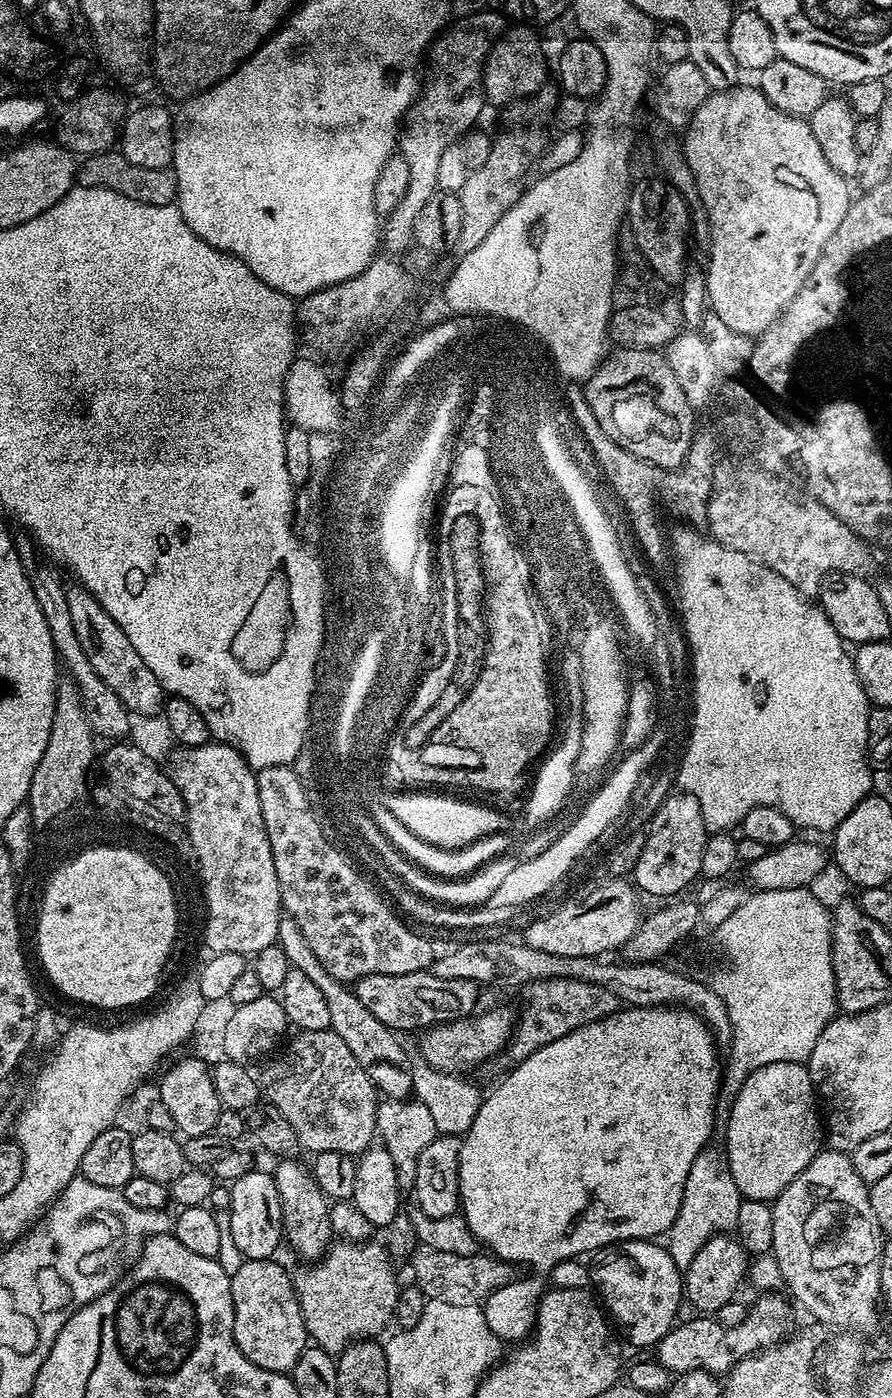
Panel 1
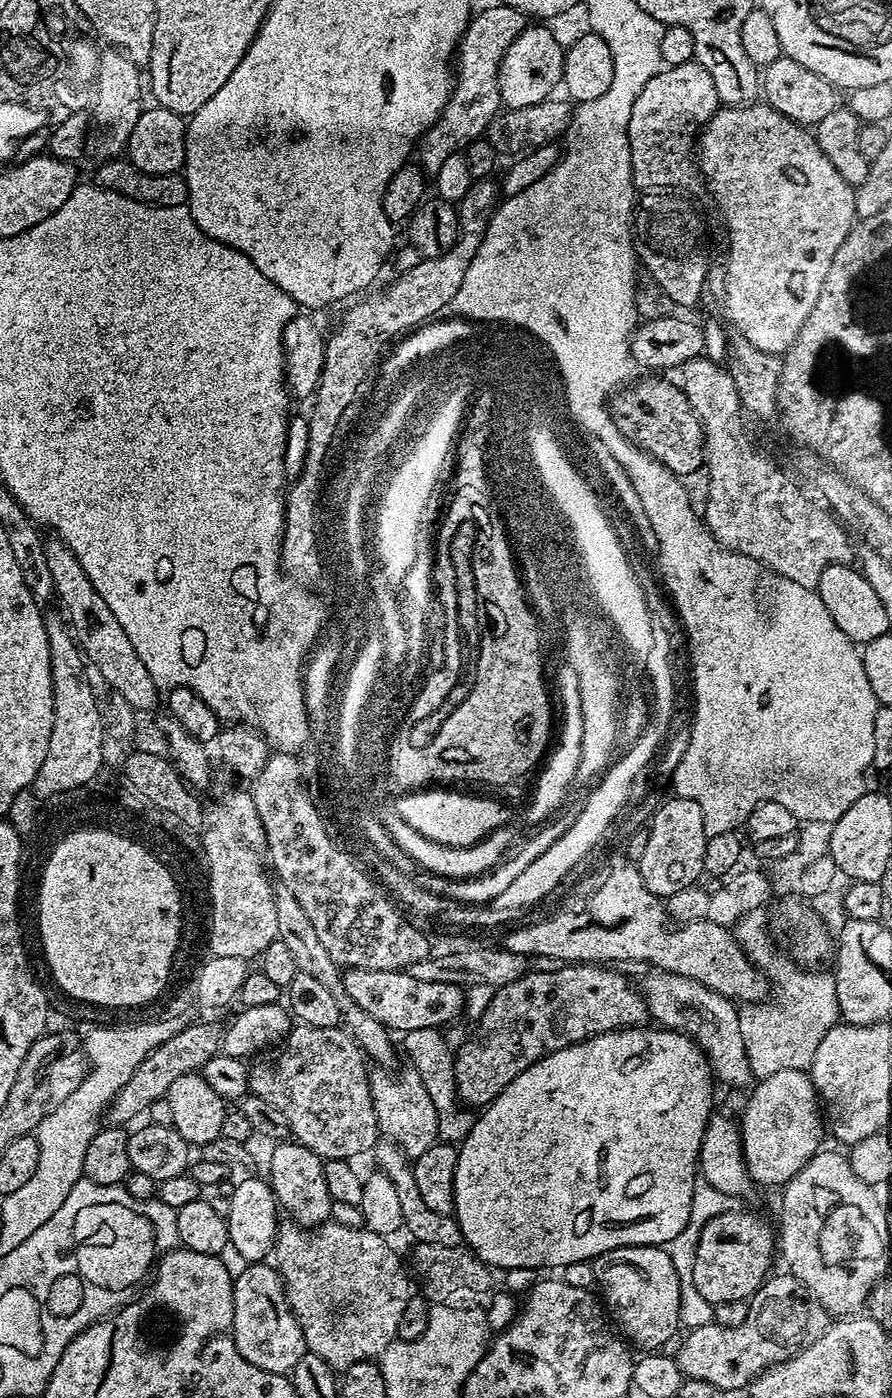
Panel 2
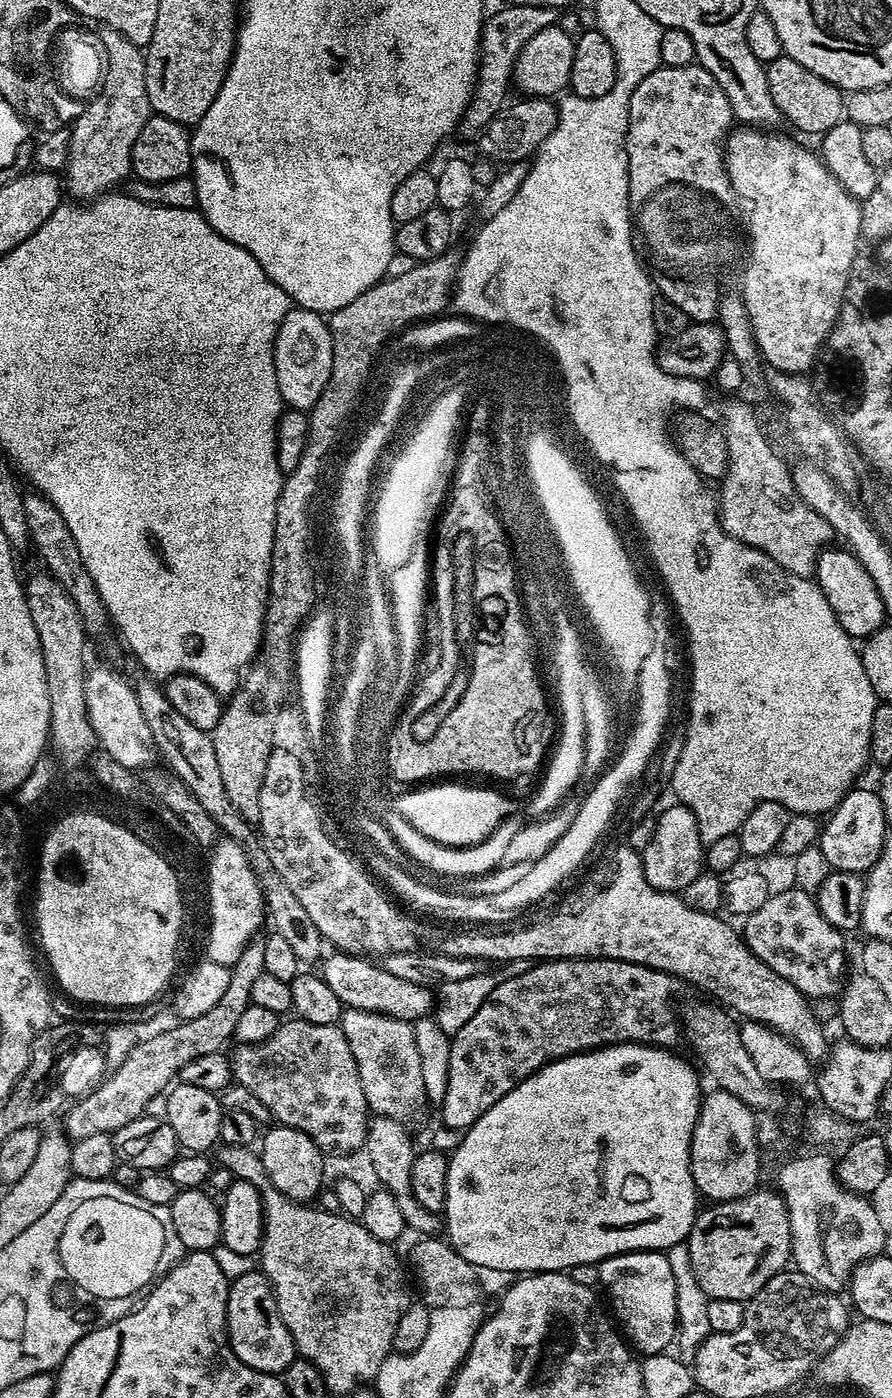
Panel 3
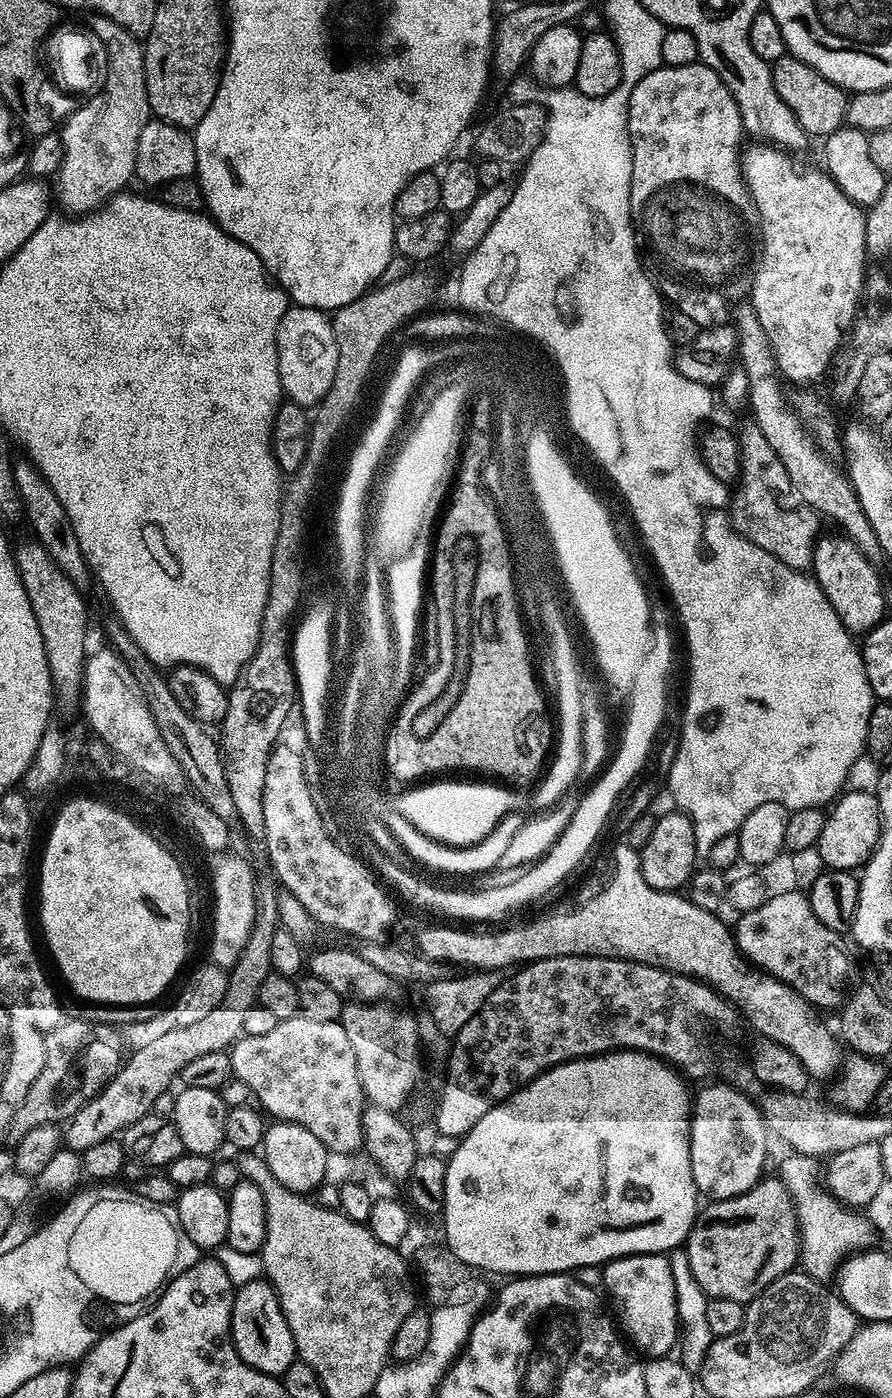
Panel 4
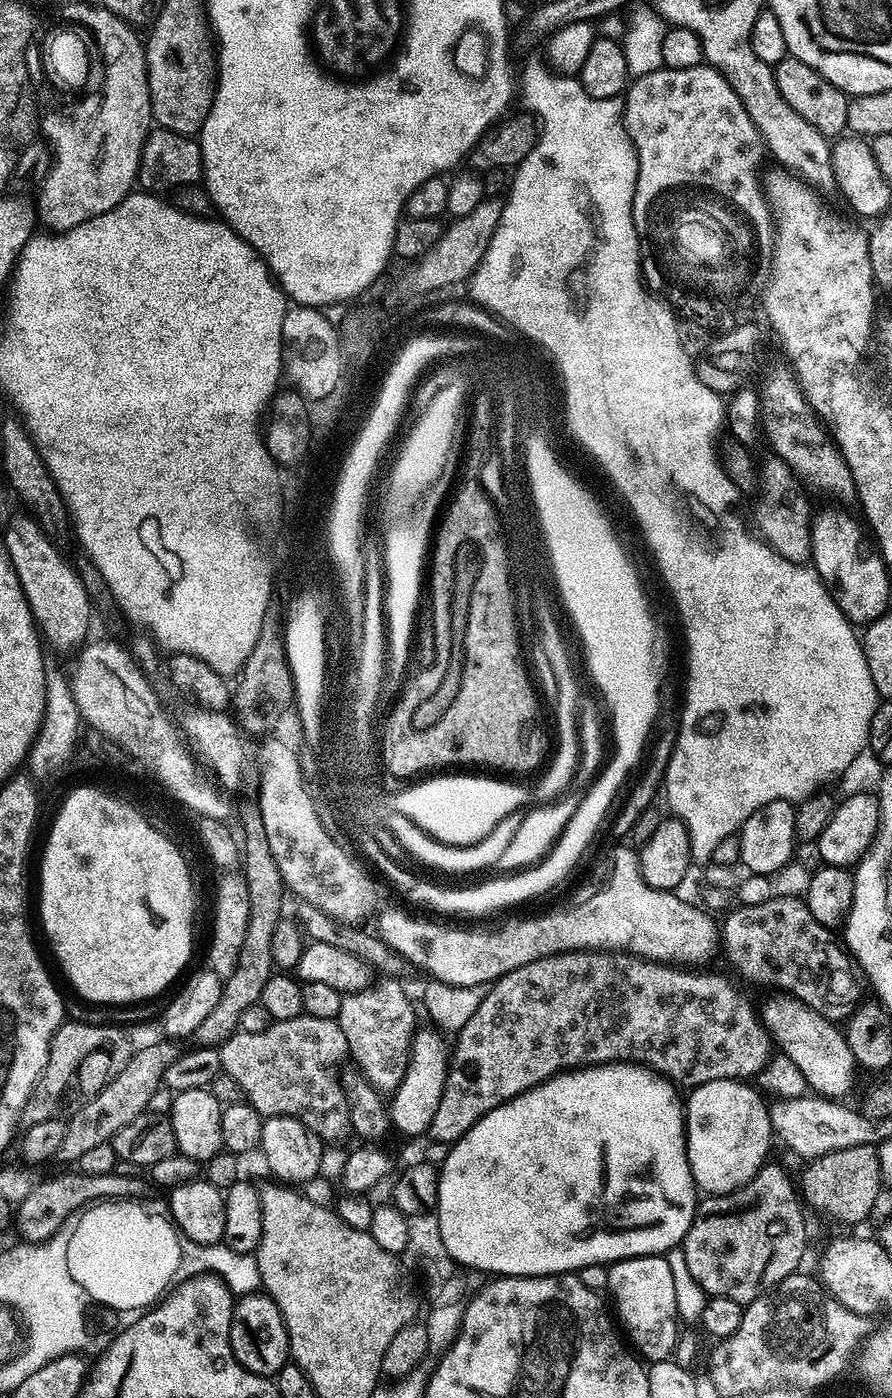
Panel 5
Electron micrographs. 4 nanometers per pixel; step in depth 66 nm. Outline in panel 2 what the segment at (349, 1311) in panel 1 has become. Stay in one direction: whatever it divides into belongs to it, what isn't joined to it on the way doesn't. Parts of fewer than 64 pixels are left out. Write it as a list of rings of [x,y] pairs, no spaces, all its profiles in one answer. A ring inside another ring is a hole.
[[[291,1222],[277,1227],[274,1267],[284,1280],[288,1305],[300,1324],[307,1351],[318,1354],[318,1358],[337,1370],[375,1361],[384,1353],[386,1346],[396,1339],[402,1309],[414,1294],[409,1269],[405,1261],[404,1264],[400,1261],[400,1254],[387,1244],[385,1237],[366,1227],[351,1228],[335,1222],[320,1224],[317,1228],[303,1228]]]

